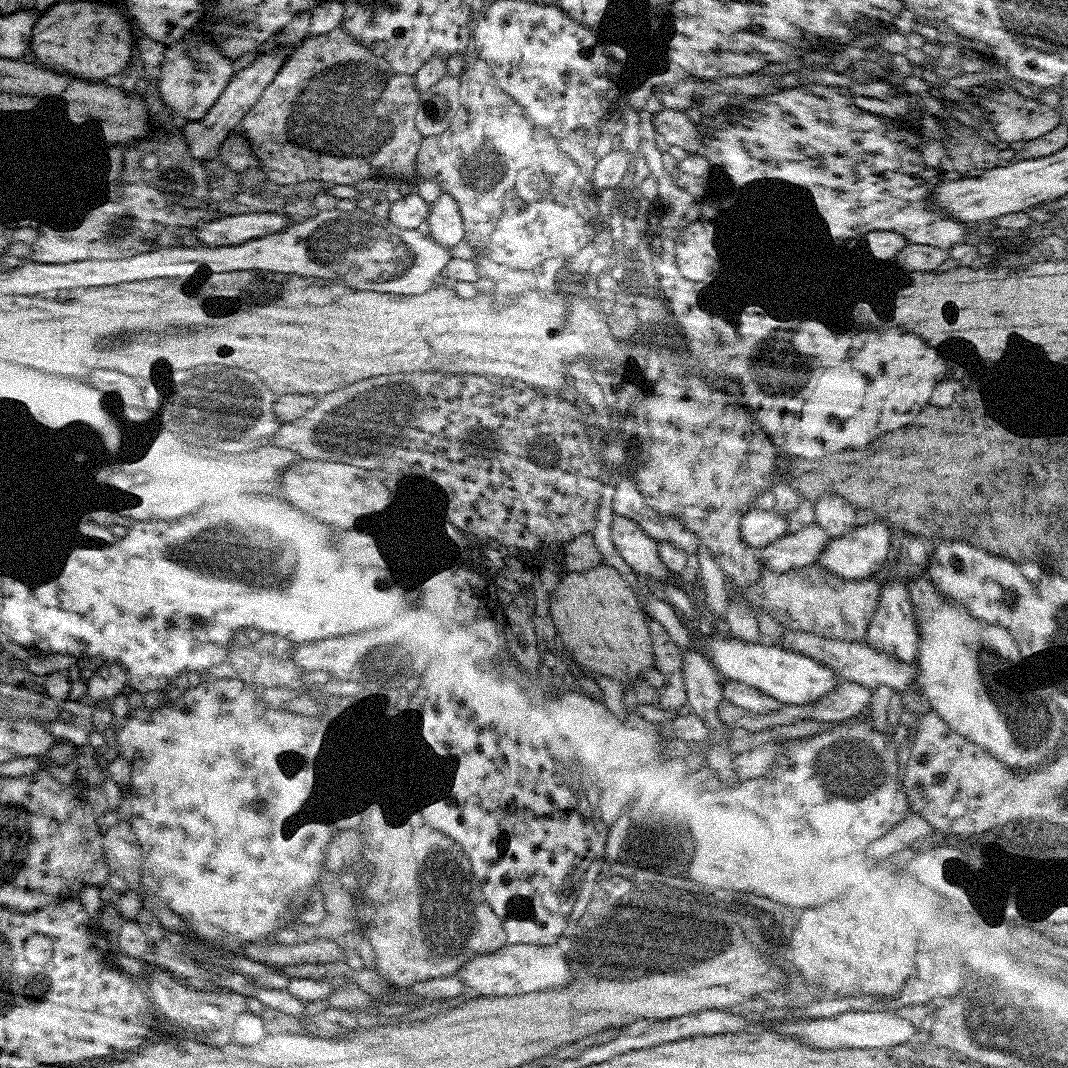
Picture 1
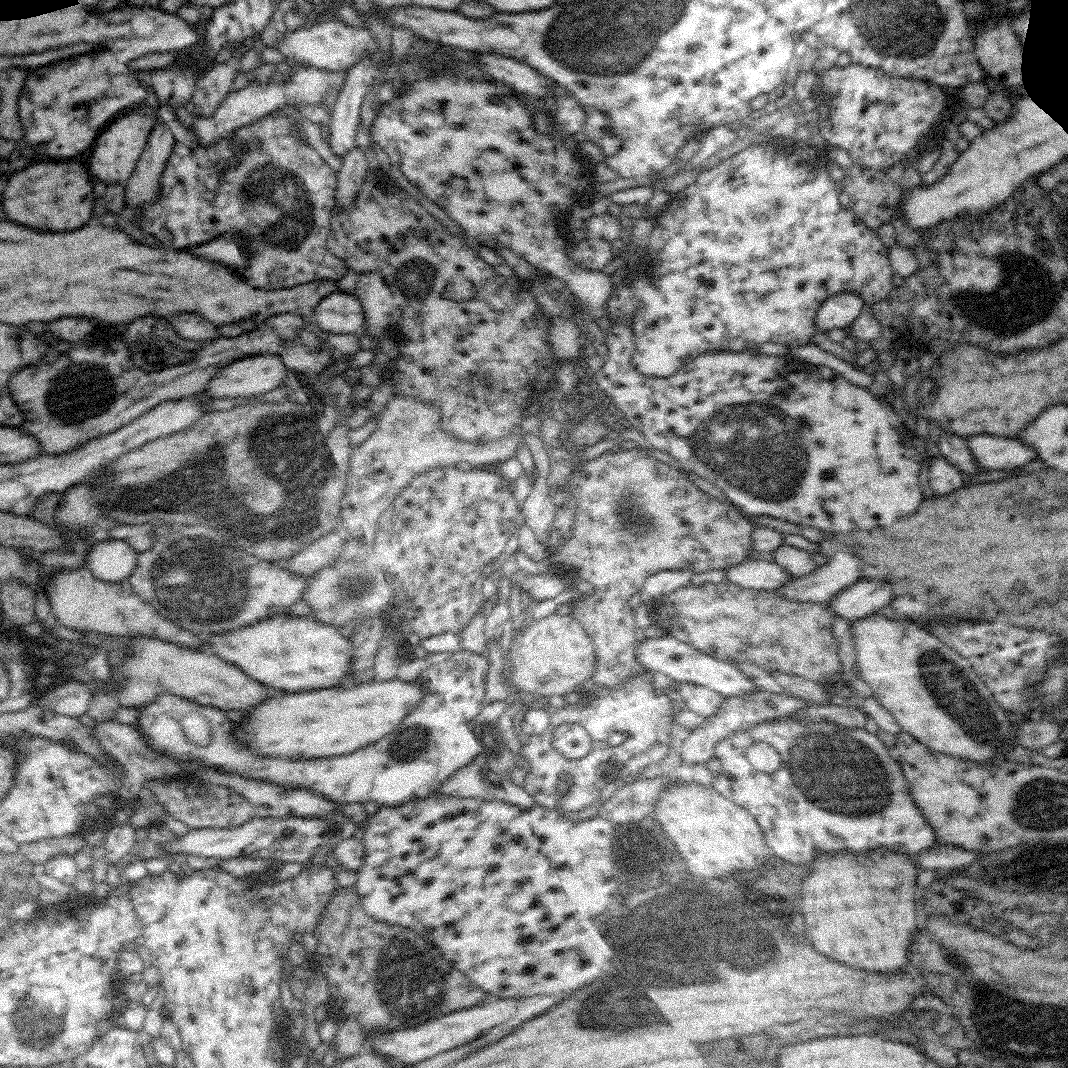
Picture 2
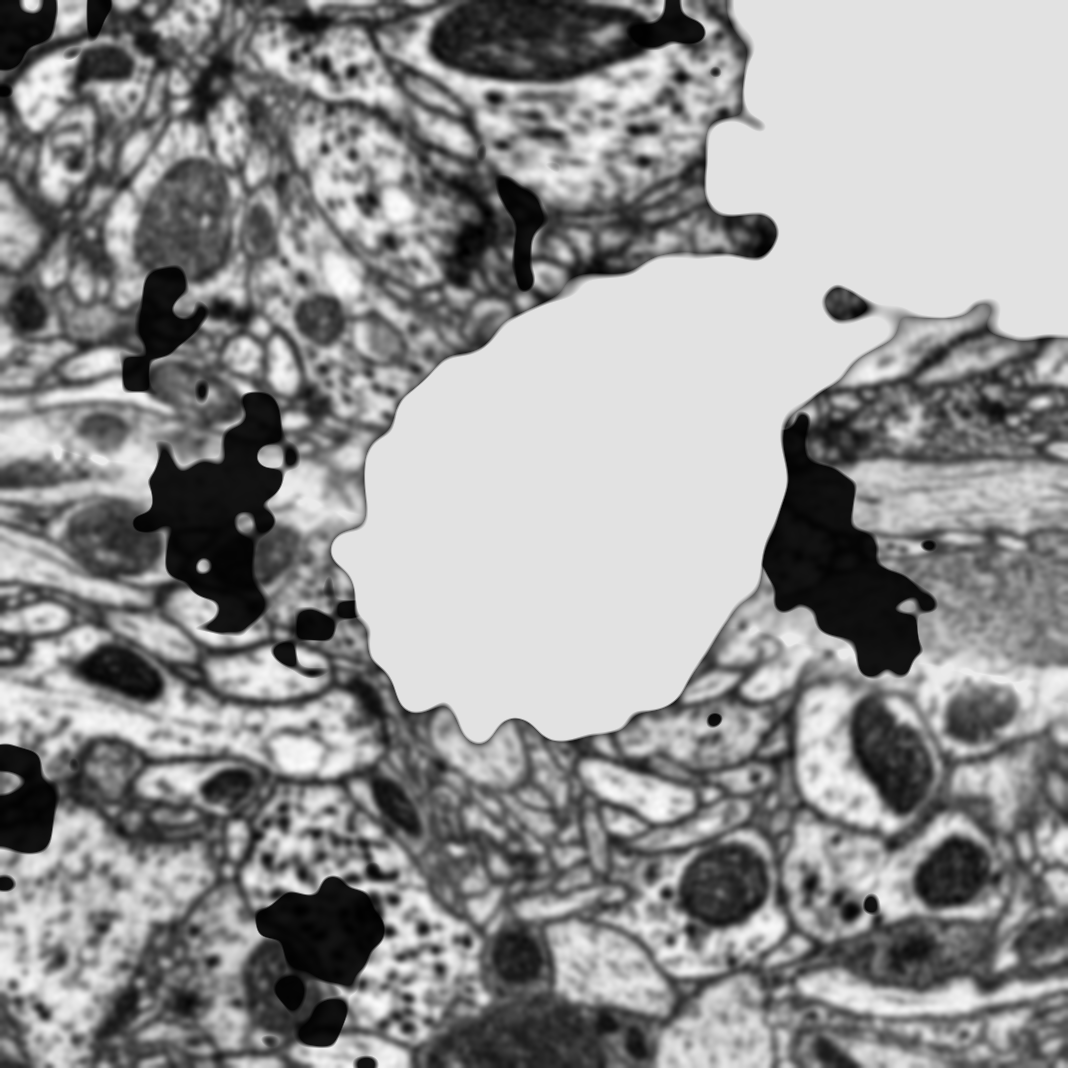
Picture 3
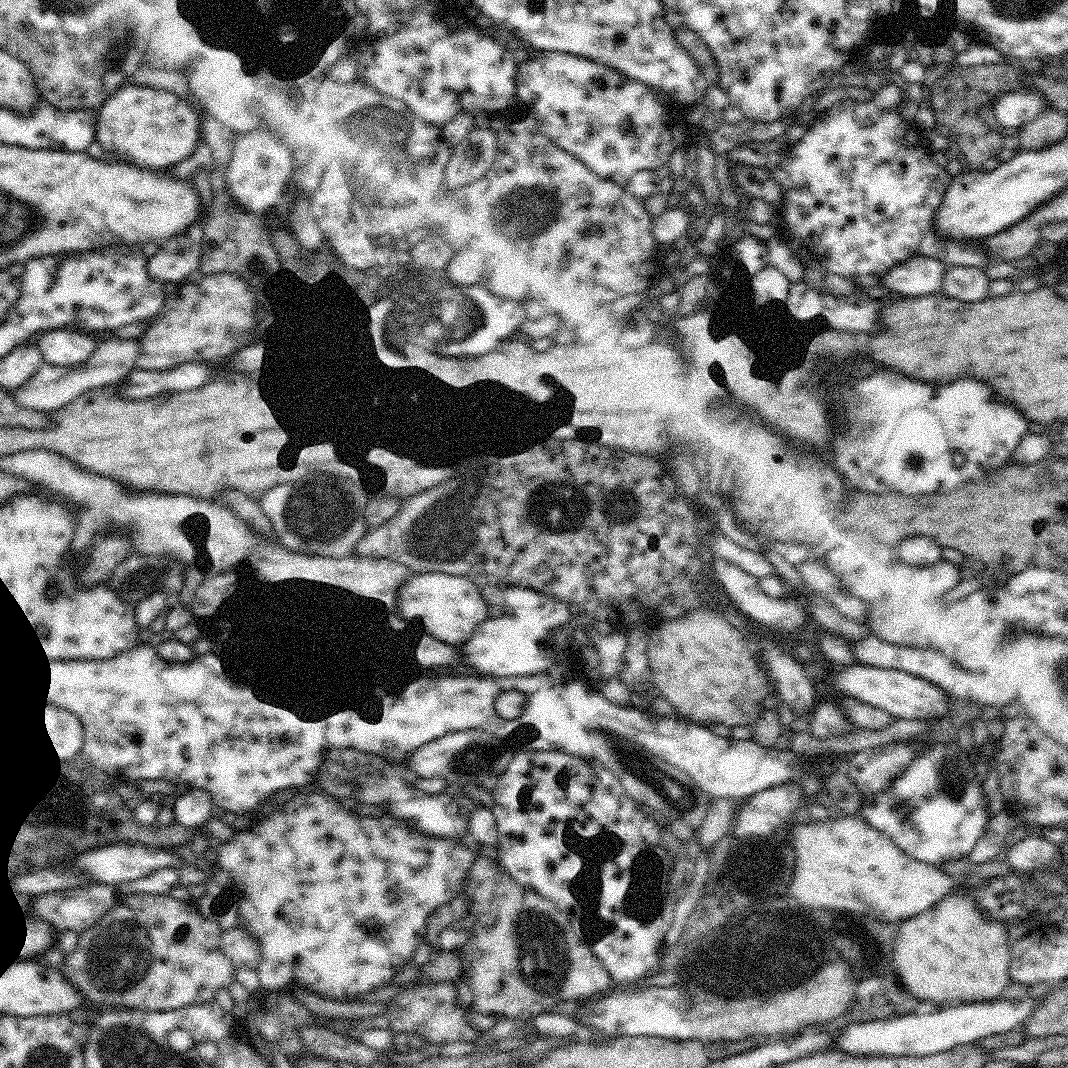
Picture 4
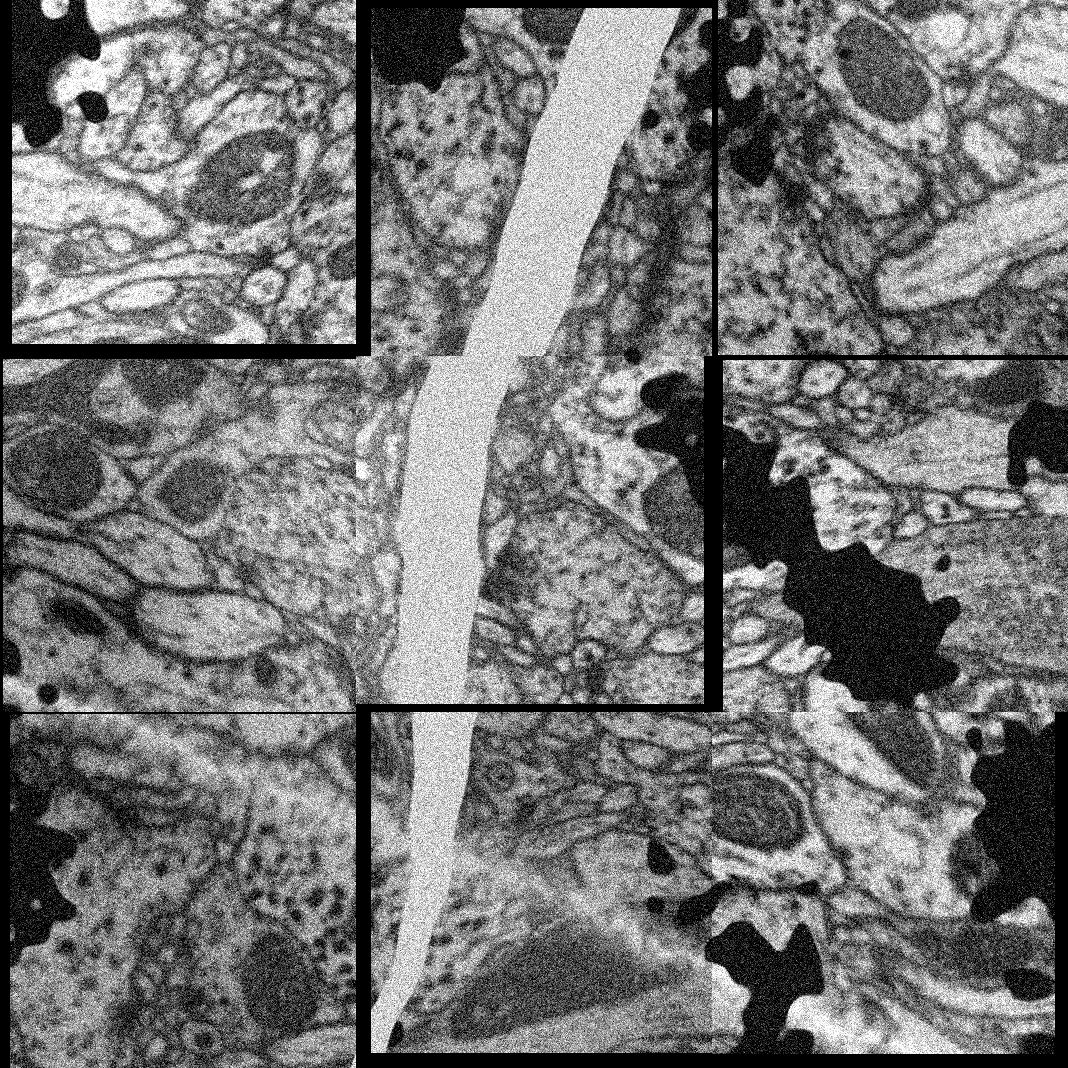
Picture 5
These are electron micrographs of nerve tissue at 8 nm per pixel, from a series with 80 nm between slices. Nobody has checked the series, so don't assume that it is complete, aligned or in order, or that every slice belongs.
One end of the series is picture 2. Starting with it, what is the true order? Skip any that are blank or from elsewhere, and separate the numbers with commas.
2, 5, 3, 1, 4

